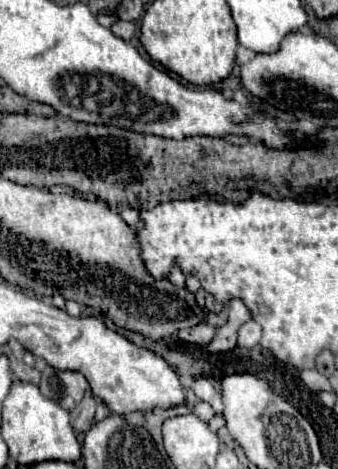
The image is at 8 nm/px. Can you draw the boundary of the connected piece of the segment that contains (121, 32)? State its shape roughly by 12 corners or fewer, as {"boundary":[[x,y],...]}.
{"boundary":[[116,21],[110,27],[116,37],[132,39],[136,25],[130,21]]}

